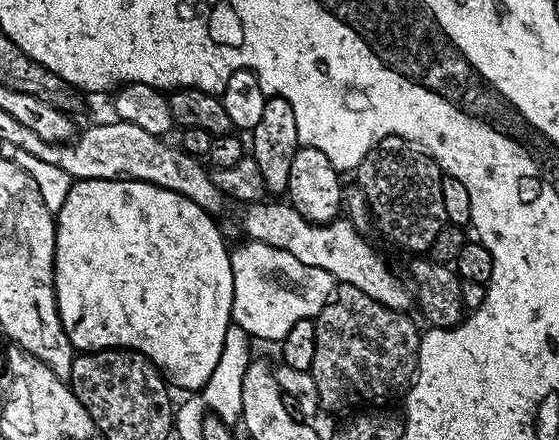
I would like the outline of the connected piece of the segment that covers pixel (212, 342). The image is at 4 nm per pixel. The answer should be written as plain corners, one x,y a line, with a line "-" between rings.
81,178
71,183
72,187
68,190
68,195
64,198
64,203
60,206
60,214
55,215
56,224
56,303
58,304
58,316
62,320
62,328
66,332
66,336
70,340
73,351
87,352
90,350
137,350
142,356
146,356
157,370
164,375
165,379
173,387
181,386
184,392
199,392
207,381
210,380
211,374
218,366
219,357
222,356
223,345
226,339
226,330
229,323
232,322
232,297
234,296
234,276
232,275
232,256
230,246
224,243
224,238
220,235
220,230
216,227
217,219
213,215
207,214
202,208
198,208
198,204
194,204
194,200
190,200
186,196
182,196
178,192
170,192
166,188
158,188
149,182
133,182
131,178

